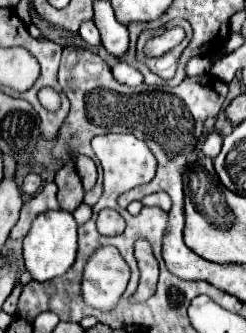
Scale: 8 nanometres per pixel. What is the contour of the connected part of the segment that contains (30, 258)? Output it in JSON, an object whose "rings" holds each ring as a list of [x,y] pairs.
{"rings":[[[47,211],[35,217],[31,223],[31,229],[27,237],[23,239],[23,261],[25,269],[31,273],[35,281],[47,281],[53,277],[59,277],[69,271],[69,267],[75,263],[77,253],[77,227],[71,213],[59,211]]]}

